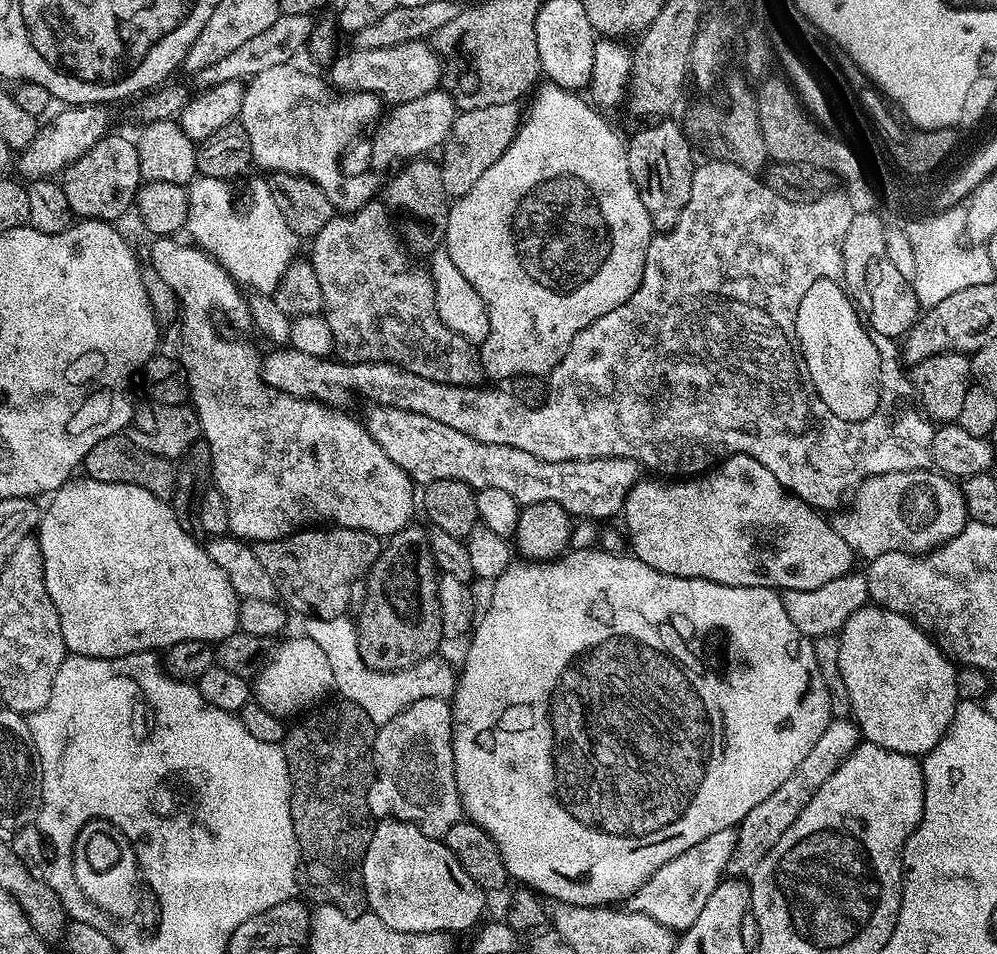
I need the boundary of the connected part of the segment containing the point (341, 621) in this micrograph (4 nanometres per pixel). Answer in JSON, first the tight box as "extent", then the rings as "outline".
{"extent":[299,615,457,725],"outline":[[[349,615],[330,619],[305,616],[301,617],[299,622],[301,628],[299,631],[325,653],[334,676],[337,695],[365,710],[366,716],[374,725],[385,724],[400,714],[406,706],[422,698],[438,697],[448,700],[456,693],[457,671],[440,656],[423,659],[418,666],[408,667],[402,671],[374,671],[362,662],[361,655],[358,654],[355,621]]]}

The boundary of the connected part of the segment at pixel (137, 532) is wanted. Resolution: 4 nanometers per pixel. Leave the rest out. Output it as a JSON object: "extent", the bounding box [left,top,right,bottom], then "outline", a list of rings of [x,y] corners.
{"extent":[38,478,240,658],"outline":[[[73,478],[64,484],[58,491],[51,493],[52,500],[43,509],[38,527],[38,539],[40,549],[42,550],[42,562],[44,563],[44,577],[46,578],[46,594],[50,594],[50,602],[54,602],[54,610],[58,610],[58,622],[62,626],[62,638],[64,639],[64,647],[69,653],[78,656],[93,656],[94,658],[118,658],[119,656],[129,656],[135,652],[156,652],[157,650],[167,650],[175,646],[178,642],[186,642],[187,640],[207,640],[209,642],[219,642],[226,639],[232,632],[237,631],[235,614],[240,608],[240,600],[238,599],[234,586],[230,584],[230,579],[226,574],[211,560],[207,547],[203,543],[201,545],[194,537],[192,532],[184,528],[178,522],[178,518],[172,512],[172,505],[167,500],[160,500],[154,494],[150,494],[150,490],[142,490],[142,486],[130,486],[129,484],[115,484],[114,482],[98,482],[87,478]]]}

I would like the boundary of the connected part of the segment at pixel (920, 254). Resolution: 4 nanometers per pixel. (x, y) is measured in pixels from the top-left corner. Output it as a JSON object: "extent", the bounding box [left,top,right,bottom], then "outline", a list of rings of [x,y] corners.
{"extent":[906,206,977,309],"outline":[[[957,206],[946,209],[944,213],[934,217],[907,221],[906,229],[911,249],[914,250],[916,267],[910,283],[912,289],[916,291],[916,300],[925,309],[938,306],[938,302],[942,302],[942,298],[950,298],[950,294],[958,294],[958,290],[966,290],[966,286],[977,283],[977,249],[972,246],[964,248],[967,213],[967,207]]]}

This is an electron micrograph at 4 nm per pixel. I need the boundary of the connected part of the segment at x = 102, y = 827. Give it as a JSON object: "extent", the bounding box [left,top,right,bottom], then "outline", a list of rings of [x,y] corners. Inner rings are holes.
{"extent":[73,820,140,922],"outline":[[[91,820],[81,827],[79,834],[76,836],[76,844],[73,848],[73,864],[75,866],[75,878],[78,879],[79,888],[86,894],[86,898],[90,898],[90,900],[94,902],[99,909],[107,913],[108,916],[112,916],[124,922],[133,919],[139,913],[140,895],[138,896],[138,882],[140,883],[140,871],[139,865],[136,862],[136,855],[134,854],[129,839],[126,838],[125,835],[117,833],[116,828],[107,820]],[[99,834],[105,834],[106,836],[112,837],[114,842],[116,842],[116,847],[119,848],[119,859],[101,867],[104,868],[102,870],[96,868],[98,866],[93,862],[90,851],[88,850],[88,843],[91,837]]]}

